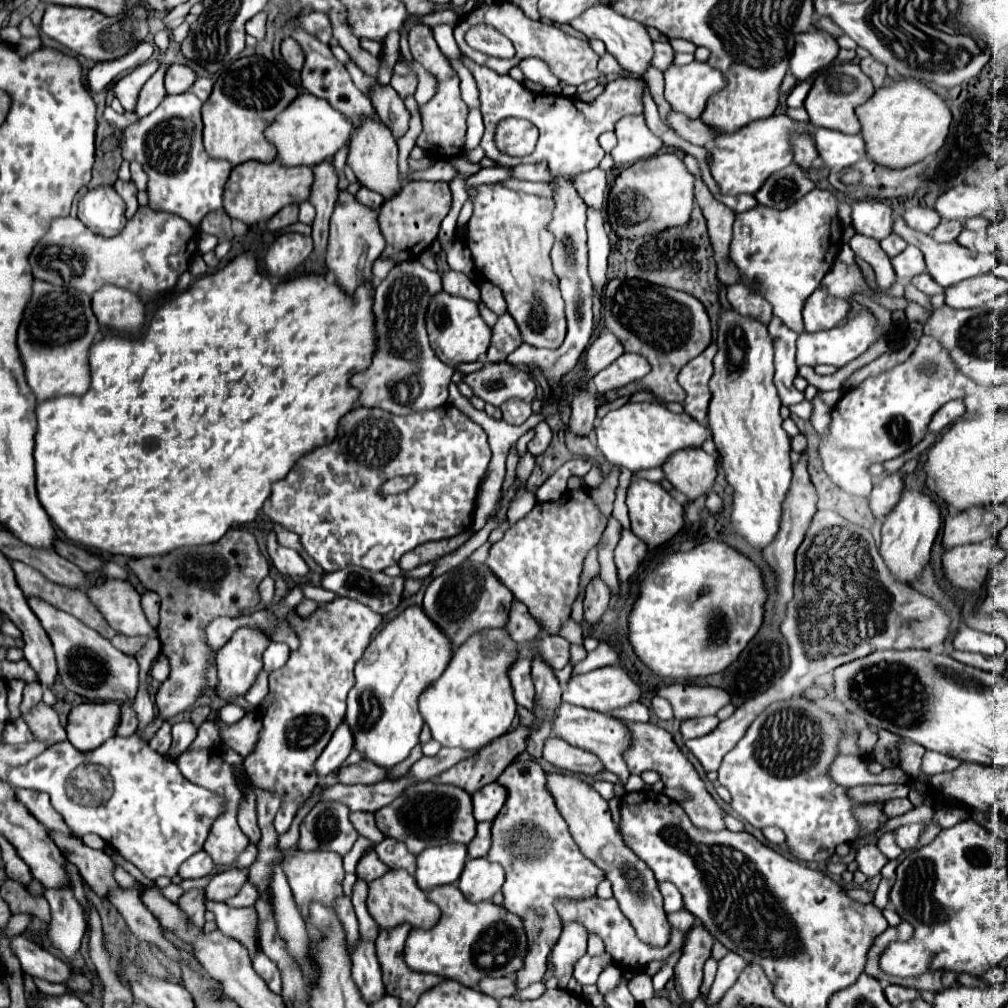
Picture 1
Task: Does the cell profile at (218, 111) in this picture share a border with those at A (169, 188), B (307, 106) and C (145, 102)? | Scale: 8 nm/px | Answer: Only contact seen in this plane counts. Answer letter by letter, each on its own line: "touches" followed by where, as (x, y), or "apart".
A: touches (202, 141)
B: touches (271, 123)
C: apart

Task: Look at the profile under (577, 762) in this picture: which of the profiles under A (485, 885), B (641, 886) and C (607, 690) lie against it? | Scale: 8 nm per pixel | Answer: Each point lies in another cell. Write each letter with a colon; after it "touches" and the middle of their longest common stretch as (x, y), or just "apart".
A: apart
B: touches (570, 773)
C: apart

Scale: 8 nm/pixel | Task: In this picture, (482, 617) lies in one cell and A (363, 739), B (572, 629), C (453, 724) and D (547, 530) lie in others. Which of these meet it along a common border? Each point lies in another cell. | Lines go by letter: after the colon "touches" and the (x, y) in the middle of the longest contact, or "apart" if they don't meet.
A: touches (438, 627)
B: apart
C: touches (475, 632)
D: touches (500, 580)

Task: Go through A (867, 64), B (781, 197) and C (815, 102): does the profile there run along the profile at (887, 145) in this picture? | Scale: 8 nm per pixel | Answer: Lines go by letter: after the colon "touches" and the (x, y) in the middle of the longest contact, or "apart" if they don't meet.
A: touches (882, 86)
B: apart
C: touches (857, 107)

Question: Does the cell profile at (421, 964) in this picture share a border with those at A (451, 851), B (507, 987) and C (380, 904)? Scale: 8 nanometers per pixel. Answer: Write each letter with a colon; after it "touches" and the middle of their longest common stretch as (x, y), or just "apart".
A: touches (440, 886)
B: touches (492, 977)
C: touches (439, 915)

